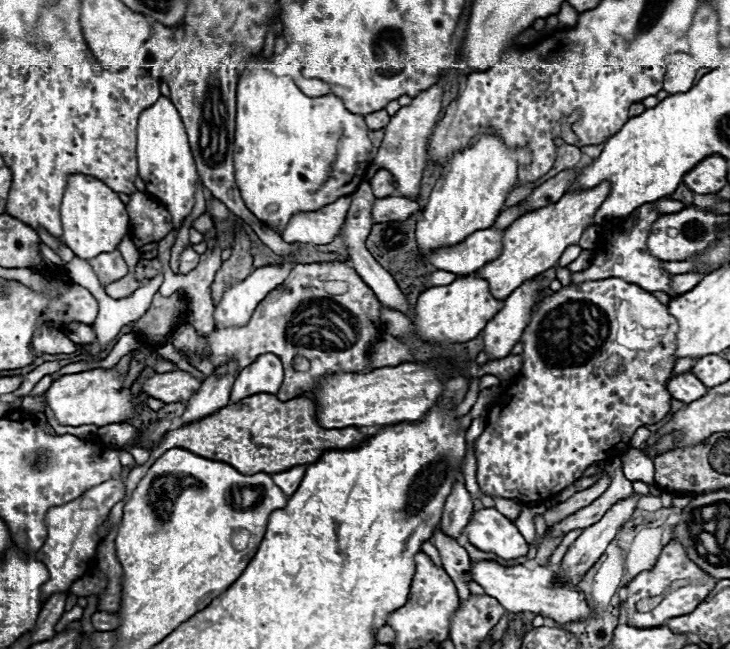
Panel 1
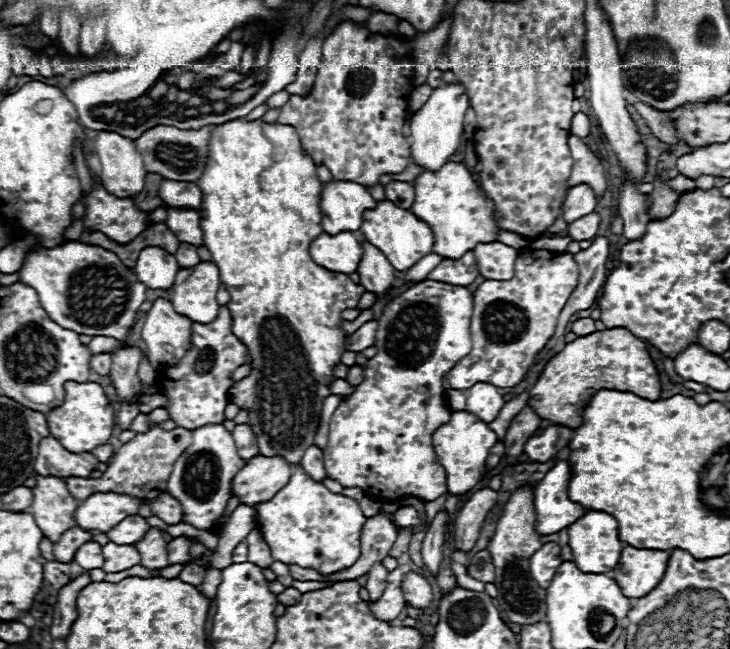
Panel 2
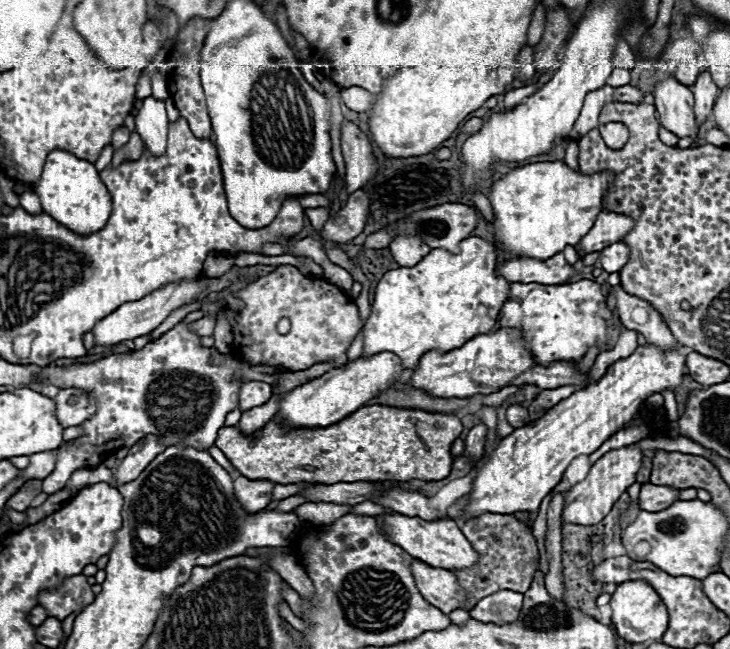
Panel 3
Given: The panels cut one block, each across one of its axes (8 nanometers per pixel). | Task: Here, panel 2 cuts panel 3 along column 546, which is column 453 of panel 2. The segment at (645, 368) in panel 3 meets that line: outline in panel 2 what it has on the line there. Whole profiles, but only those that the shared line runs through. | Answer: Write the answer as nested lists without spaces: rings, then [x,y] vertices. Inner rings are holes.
[[[466,410],[452,412],[450,422],[446,422],[444,426],[440,426],[434,432],[434,450],[436,450],[438,462],[446,470],[446,484],[448,484],[450,494],[454,494],[454,496],[464,494],[464,492],[472,490],[484,478],[484,462],[490,454],[490,448],[496,442],[498,442],[498,438],[488,428],[488,424]]]

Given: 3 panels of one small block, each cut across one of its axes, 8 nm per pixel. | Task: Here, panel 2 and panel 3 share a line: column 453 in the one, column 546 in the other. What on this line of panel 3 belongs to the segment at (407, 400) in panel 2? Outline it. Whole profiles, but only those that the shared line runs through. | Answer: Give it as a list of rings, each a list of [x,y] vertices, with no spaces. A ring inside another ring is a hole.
[[[578,280],[578,282],[572,282],[572,284],[522,284],[522,282],[514,282],[512,288],[510,288],[510,294],[508,294],[508,300],[500,312],[500,328],[518,328],[522,332],[522,338],[528,342],[528,350],[530,354],[534,356],[534,360],[540,364],[540,366],[550,366],[552,362],[558,362],[558,360],[564,360],[564,362],[570,362],[570,360],[580,360],[592,346],[608,346],[608,348],[602,348],[604,350],[612,350],[614,344],[618,342],[618,336],[620,336],[620,328],[616,326],[618,322],[618,312],[616,310],[610,310],[604,296],[602,296],[602,290],[600,290],[600,284],[598,282],[592,282],[592,280]]]

